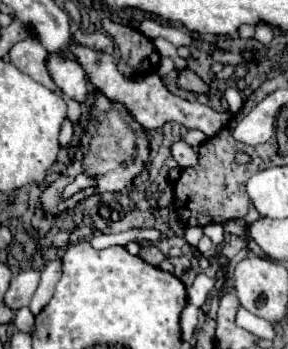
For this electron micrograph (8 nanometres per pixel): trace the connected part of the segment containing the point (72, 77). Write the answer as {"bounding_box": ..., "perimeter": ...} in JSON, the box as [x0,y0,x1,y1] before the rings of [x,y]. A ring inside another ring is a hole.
{"bounding_box":[47,56,87,102],"perimeter":[[[51,56],[47,62],[49,74],[55,84],[73,100],[83,102],[87,98],[87,78],[83,68],[67,56]]]}

